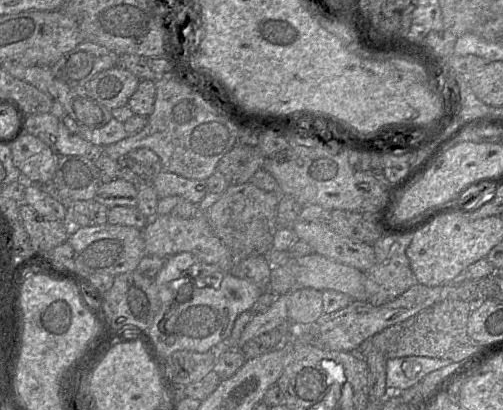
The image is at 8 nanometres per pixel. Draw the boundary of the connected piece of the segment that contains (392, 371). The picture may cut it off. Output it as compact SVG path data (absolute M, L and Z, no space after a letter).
M407 356L386 360L386 384L390 392L406 390L429 373L453 363L450 359Z

